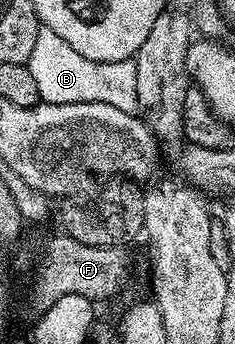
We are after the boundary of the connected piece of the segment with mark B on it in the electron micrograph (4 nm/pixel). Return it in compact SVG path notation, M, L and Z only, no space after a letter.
M41 25L38 40L34 40L34 52L30 52L26 63L30 76L34 76L34 84L38 84L40 102L50 104L82 104L97 102L112 104L114 108L122 108L122 112L136 114L138 110L138 88L136 87L135 61L95 62L86 60L79 52L74 52L58 32Z

